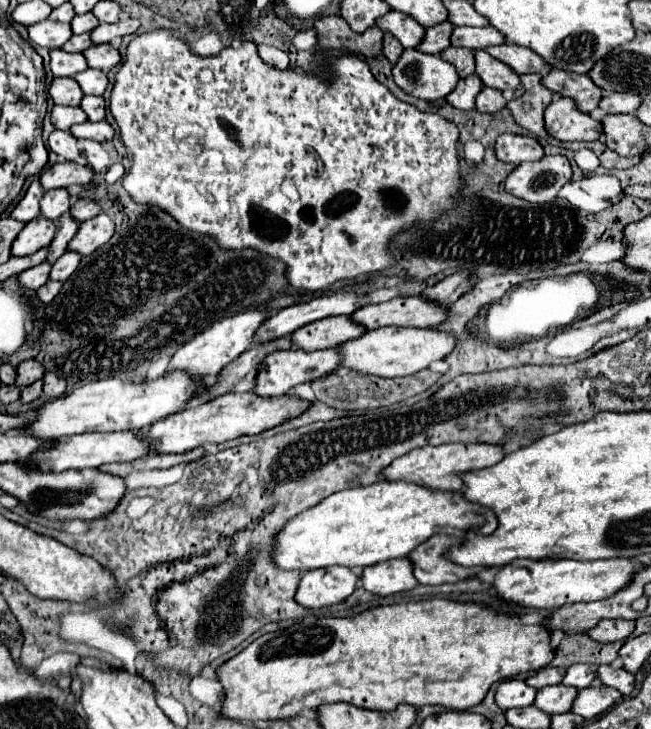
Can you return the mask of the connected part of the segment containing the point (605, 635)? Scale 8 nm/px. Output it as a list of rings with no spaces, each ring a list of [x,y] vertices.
[[[601,620],[591,632],[589,636],[595,642],[601,644],[609,644],[609,642],[617,642],[617,640],[627,640],[635,630],[635,622],[631,620]]]

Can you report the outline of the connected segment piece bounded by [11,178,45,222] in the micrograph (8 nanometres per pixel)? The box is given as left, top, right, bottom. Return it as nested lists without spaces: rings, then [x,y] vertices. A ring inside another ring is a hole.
[[[35,178],[27,190],[27,194],[23,196],[23,200],[15,206],[15,210],[11,212],[11,216],[15,220],[21,220],[21,222],[29,222],[33,218],[37,218],[41,214],[41,196],[45,194],[45,190],[41,188],[41,182]]]

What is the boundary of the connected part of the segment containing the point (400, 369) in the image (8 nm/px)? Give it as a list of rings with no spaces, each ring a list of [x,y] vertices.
[[[387,326],[369,330],[355,340],[347,340],[345,344],[337,346],[341,352],[341,368],[349,368],[355,372],[365,372],[373,376],[409,376],[427,368],[431,362],[445,358],[453,350],[453,336],[437,330],[421,330],[421,328],[401,328],[401,326]]]

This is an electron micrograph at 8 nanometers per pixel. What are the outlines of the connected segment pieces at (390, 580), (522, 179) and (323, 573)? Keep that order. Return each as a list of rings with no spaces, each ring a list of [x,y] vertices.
[[[397,558],[365,568],[361,574],[361,584],[371,594],[389,596],[395,592],[405,592],[415,588],[417,580],[413,576],[411,562],[407,558]]]
[[[543,156],[537,162],[519,164],[507,178],[505,188],[517,198],[533,204],[545,204],[555,200],[559,190],[571,180],[571,162],[561,156]]]
[[[345,566],[309,570],[301,576],[295,600],[303,608],[319,610],[343,602],[353,590],[359,578]]]

